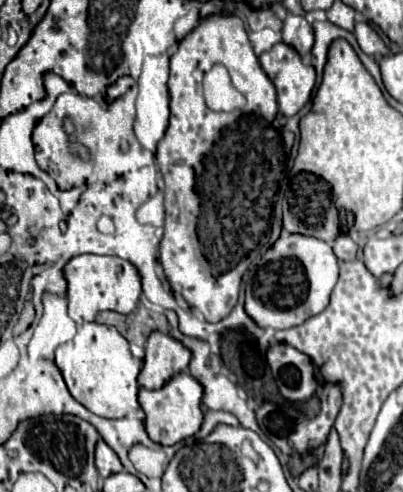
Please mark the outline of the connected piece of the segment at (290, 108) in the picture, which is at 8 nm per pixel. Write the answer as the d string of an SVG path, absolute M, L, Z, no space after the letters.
M278 42L272 50L264 52L260 66L276 86L278 110L284 116L294 116L312 98L316 72L312 66L304 66L300 54L288 44Z

